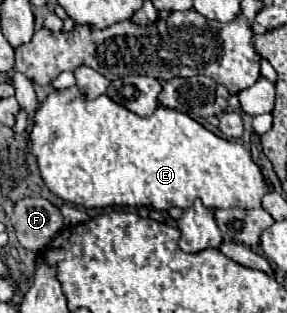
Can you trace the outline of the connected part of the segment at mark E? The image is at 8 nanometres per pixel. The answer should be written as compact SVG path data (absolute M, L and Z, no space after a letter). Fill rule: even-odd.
M77 85L55 89L39 105L29 131L29 151L37 161L45 185L57 197L87 209L139 205L151 205L157 211L167 211L171 207L187 209L193 205L195 197L209 209L253 209L261 205L261 197L269 189L259 167L241 143L221 139L189 115L169 107L159 105L153 115L139 117L111 101L107 95L99 95L93 101L85 99Z

